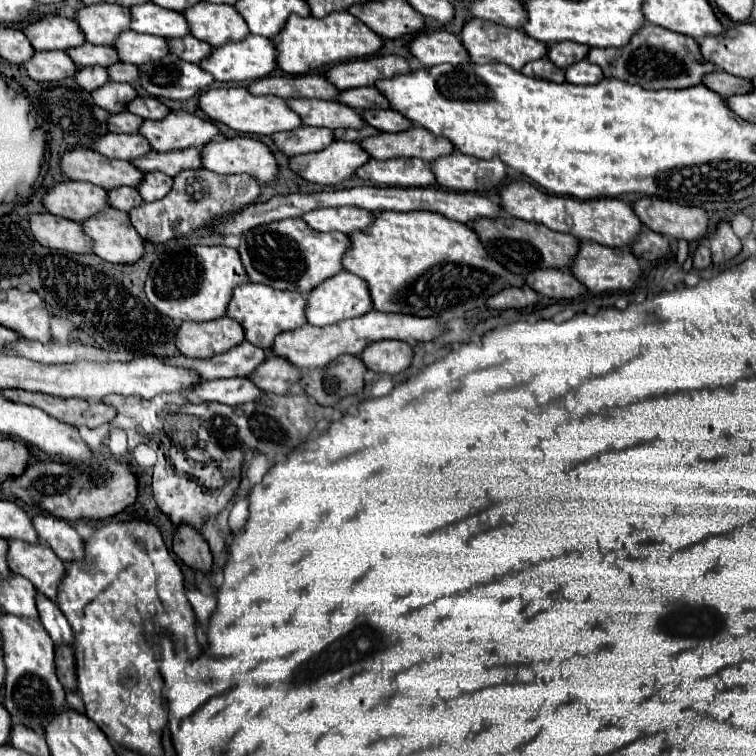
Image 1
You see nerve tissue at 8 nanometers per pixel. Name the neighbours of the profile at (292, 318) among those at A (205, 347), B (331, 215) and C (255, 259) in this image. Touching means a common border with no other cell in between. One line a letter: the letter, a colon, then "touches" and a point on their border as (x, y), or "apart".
A: touches (239, 323)
B: apart
C: touches (277, 288)

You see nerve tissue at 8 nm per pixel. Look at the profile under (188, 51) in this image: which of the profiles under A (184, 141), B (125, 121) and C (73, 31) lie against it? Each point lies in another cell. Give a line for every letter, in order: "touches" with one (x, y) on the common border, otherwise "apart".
A: apart
B: apart
C: apart

